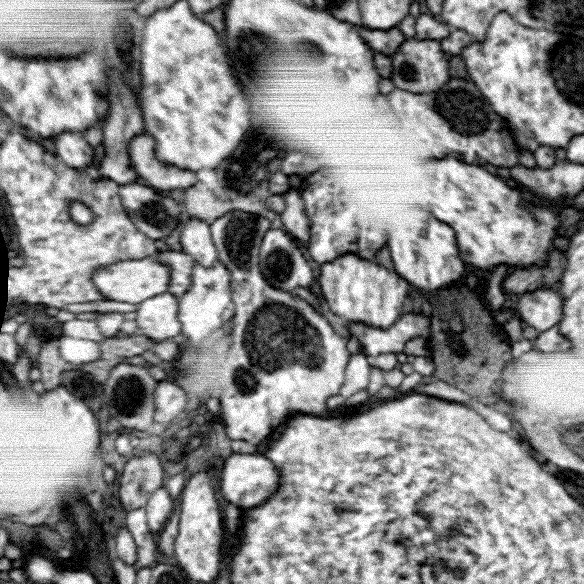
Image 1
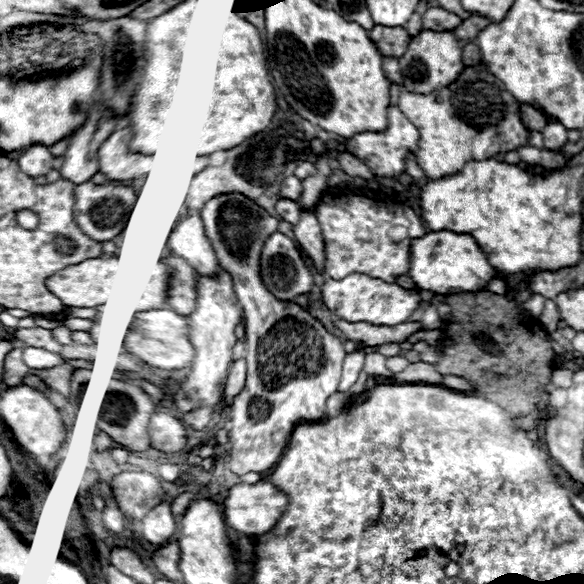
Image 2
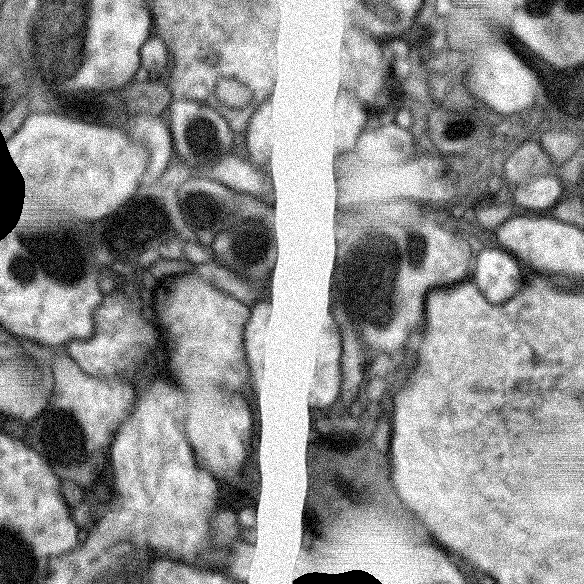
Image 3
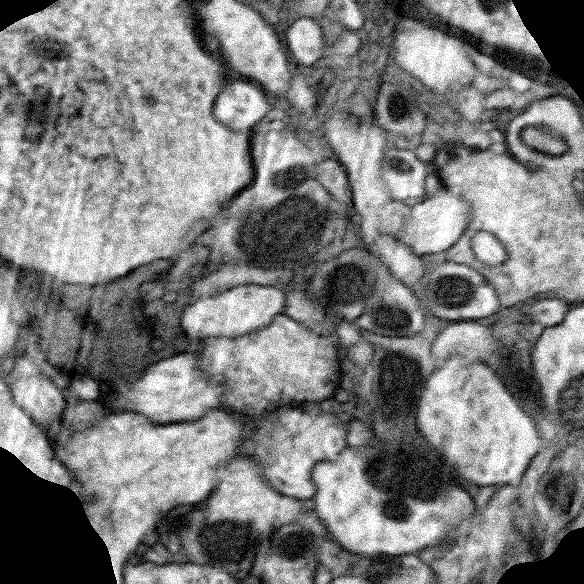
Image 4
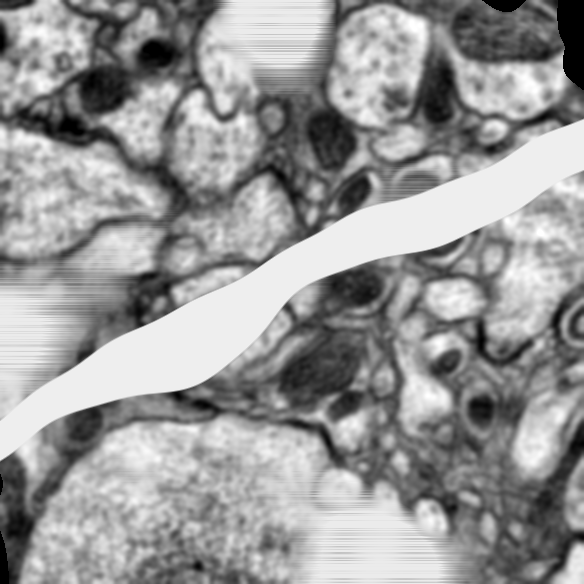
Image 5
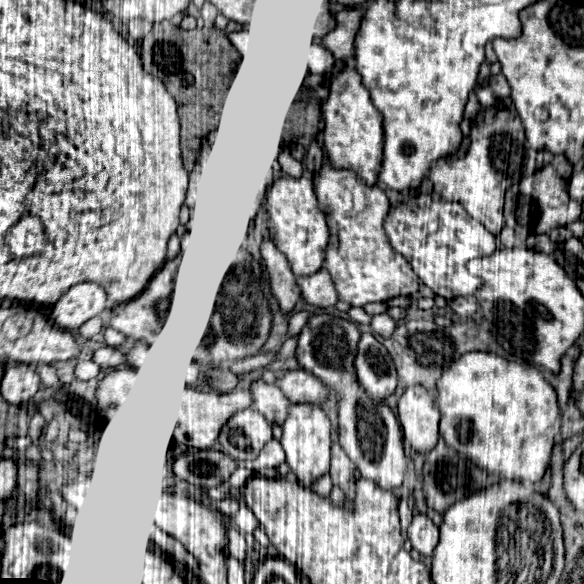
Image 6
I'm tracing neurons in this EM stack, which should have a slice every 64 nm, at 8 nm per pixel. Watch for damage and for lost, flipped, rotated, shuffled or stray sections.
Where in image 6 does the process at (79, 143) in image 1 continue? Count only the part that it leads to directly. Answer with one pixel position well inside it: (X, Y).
(422, 533)

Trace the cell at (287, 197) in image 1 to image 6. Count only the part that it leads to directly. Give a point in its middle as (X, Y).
(318, 289)

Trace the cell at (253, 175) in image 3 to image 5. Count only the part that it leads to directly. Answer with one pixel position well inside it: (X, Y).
(407, 290)

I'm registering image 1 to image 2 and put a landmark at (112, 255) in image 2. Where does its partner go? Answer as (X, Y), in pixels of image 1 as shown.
(167, 257)

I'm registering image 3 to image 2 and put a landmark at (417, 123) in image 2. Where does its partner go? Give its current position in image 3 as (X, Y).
(81, 372)

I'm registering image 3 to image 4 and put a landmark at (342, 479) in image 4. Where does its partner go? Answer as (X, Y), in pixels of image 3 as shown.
(72, 311)

